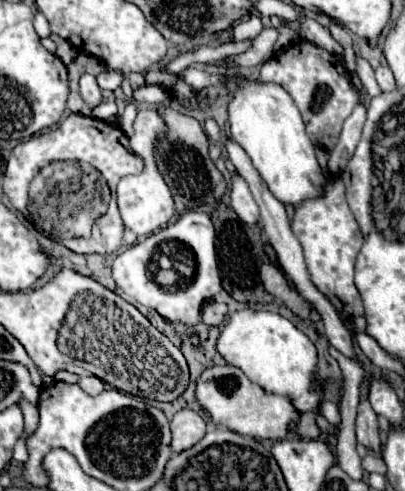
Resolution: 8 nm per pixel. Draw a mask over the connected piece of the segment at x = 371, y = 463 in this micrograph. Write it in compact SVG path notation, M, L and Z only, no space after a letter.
M368 452L366 458L362 458L362 468L366 472L378 472L378 474L384 474L386 472L386 466L384 466L382 458L380 456L374 456L372 452Z

